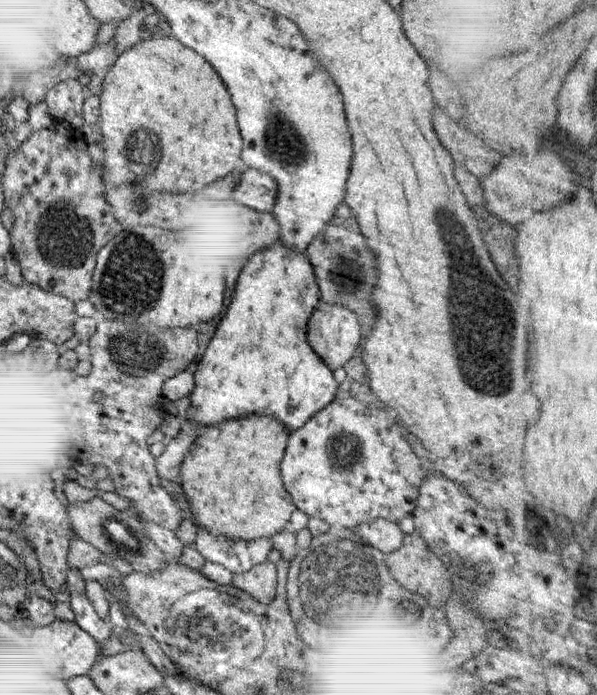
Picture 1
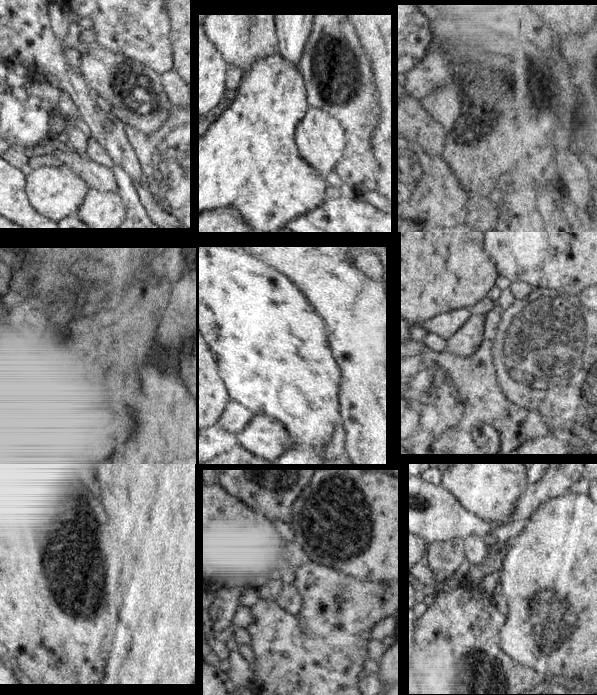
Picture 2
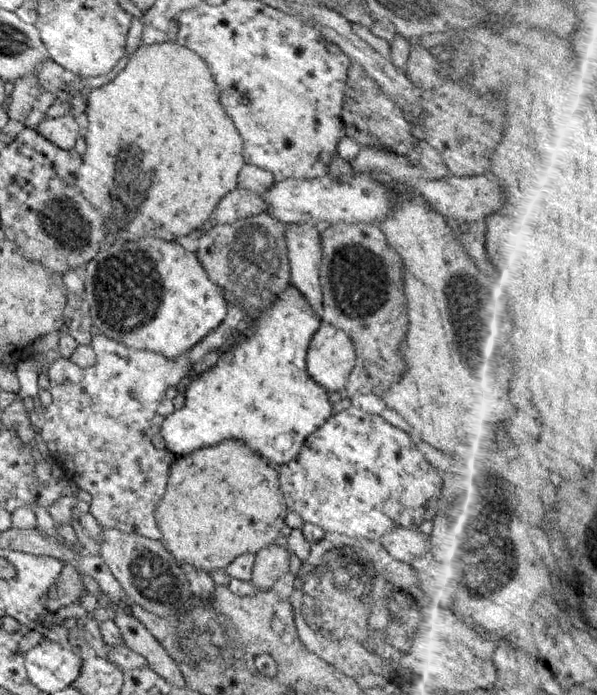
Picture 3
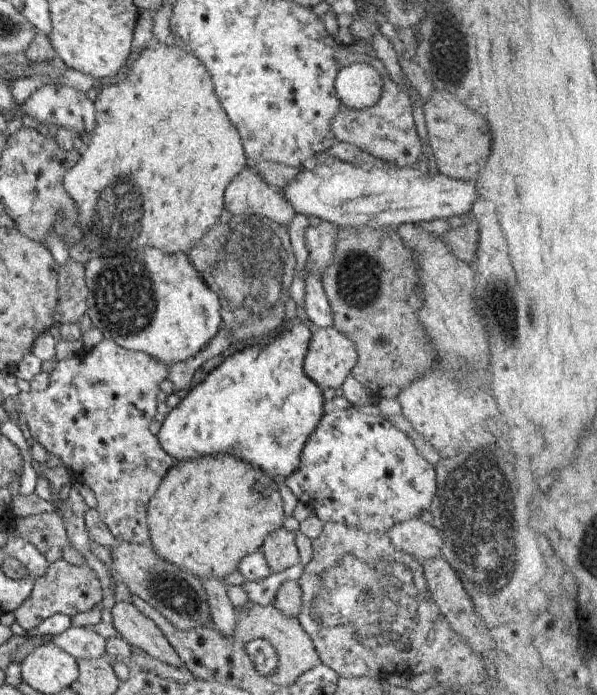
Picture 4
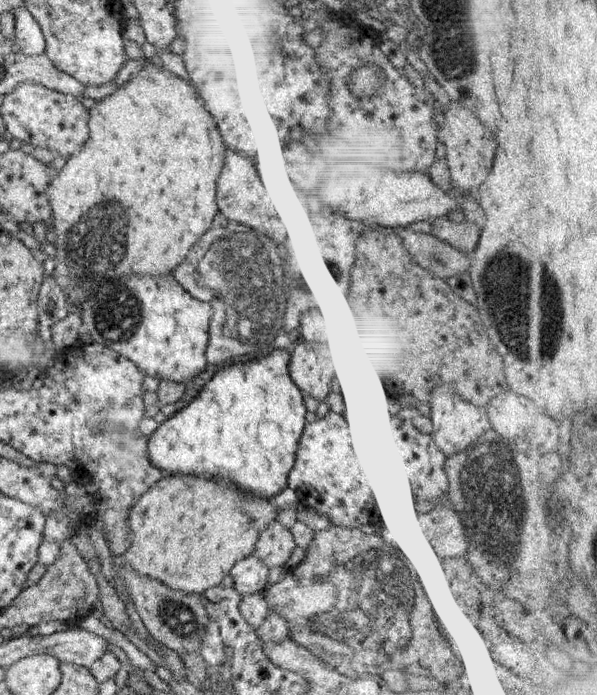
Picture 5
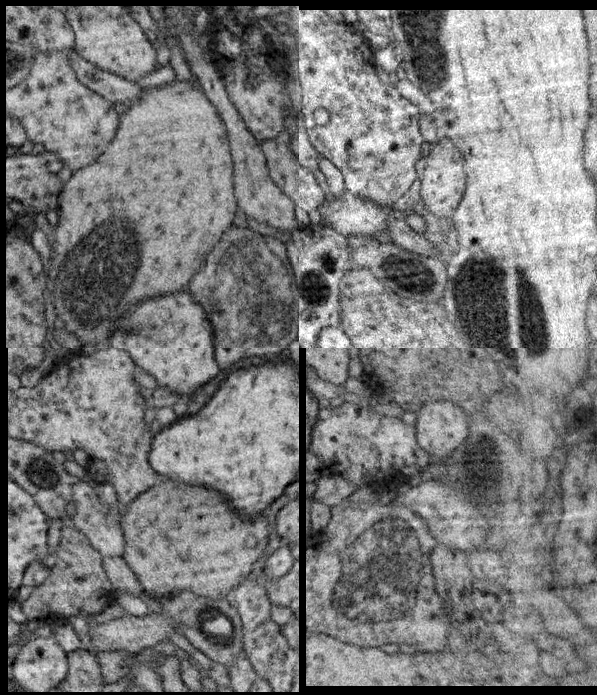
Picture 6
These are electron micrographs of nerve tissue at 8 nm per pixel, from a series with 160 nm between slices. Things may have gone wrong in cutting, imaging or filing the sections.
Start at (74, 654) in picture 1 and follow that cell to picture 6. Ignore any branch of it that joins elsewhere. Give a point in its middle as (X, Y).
(40, 666)

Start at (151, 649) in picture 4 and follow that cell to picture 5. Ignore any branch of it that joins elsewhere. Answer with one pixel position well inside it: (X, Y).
(116, 612)

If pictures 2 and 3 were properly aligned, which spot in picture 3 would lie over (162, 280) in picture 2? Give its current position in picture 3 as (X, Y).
(575, 39)

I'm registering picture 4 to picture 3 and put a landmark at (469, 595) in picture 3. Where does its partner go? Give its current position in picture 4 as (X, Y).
(468, 600)

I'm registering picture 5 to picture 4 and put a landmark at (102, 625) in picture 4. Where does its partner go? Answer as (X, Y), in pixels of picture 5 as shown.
(90, 630)

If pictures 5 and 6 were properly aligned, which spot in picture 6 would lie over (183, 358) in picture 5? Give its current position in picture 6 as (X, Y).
(196, 353)

